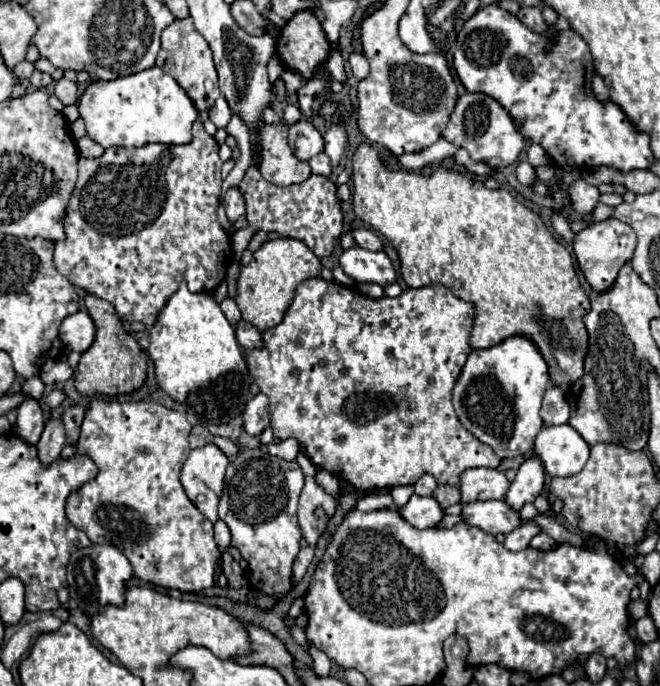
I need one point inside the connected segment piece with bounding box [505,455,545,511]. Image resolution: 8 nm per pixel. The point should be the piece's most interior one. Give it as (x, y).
(529, 481)

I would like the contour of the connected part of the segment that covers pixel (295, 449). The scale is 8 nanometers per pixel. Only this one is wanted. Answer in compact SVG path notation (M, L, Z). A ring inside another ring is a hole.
M285 439L283 443L262 445L262 451L267 451L271 455L277 455L285 461L295 461L299 453L299 443L295 439Z

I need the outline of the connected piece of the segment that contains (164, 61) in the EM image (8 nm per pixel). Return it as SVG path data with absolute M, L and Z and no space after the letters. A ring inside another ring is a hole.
M191 17L185 19L175 19L163 33L161 33L161 57L159 65L163 71L167 71L179 87L189 95L197 111L207 111L211 109L213 101L219 97L219 87L217 87L217 71L213 65L213 53L201 33L193 27ZM165 43L167 43L167 53L165 53Z

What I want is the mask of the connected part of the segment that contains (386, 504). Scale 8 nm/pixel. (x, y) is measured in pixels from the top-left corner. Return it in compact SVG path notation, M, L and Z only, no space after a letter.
M374 491L359 499L357 509L363 512L395 508L394 500L389 491Z

